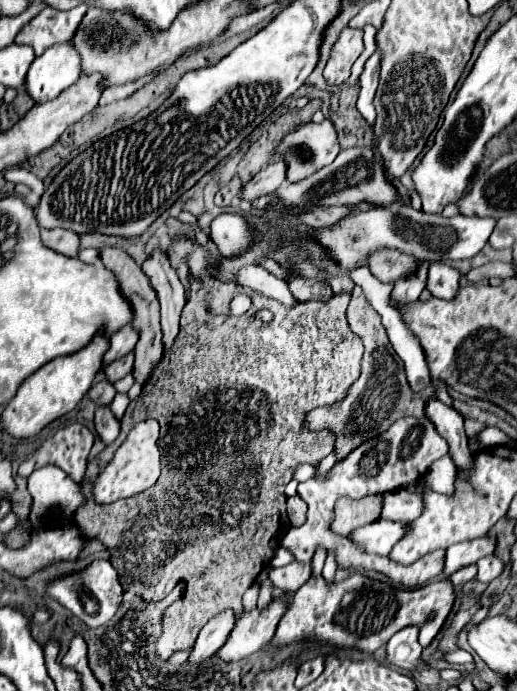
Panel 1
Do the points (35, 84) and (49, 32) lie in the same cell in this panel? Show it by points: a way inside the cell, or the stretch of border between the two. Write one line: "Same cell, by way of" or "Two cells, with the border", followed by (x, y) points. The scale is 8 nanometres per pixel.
Two cells, with the border (35, 57), (41, 56), (48, 48), (54, 46), (54, 44), (61, 44), (64, 42), (72, 41)

